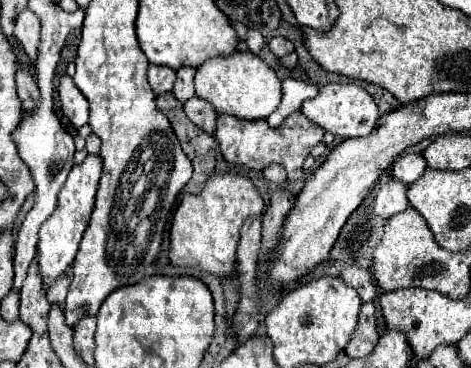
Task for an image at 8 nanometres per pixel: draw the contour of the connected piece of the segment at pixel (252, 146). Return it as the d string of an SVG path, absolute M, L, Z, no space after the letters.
M302 112L292 114L286 120L286 126L280 126L278 130L270 128L266 120L242 122L238 118L230 118L226 114L220 114L216 120L214 136L218 140L218 146L220 146L226 162L246 168L246 170L254 170L254 172L262 172L270 164L280 164L280 166L284 166L288 180L298 182L304 178L302 164L308 158L310 150L322 142L324 130L320 126L314 126Z

